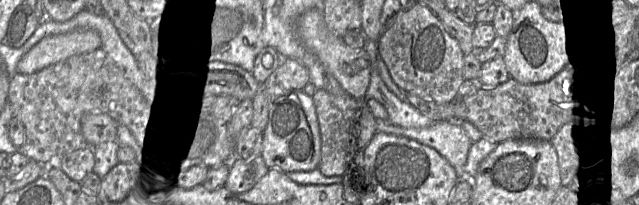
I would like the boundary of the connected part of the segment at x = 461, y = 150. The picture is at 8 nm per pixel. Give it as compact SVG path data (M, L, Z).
M377 120L377 132L404 136L435 149L454 167L458 179L466 177L465 164L473 142L460 125L437 121L425 128L404 128L387 120Z

